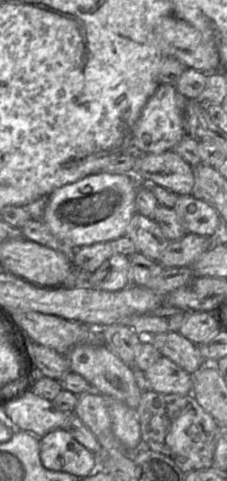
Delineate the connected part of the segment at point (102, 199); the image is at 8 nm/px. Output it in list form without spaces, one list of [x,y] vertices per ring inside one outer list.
[[[99,172],[87,175],[52,191],[47,197],[48,202],[41,221],[49,227],[58,239],[75,249],[85,245],[115,240],[125,235],[130,220],[137,212],[135,197],[140,183],[133,174]]]

